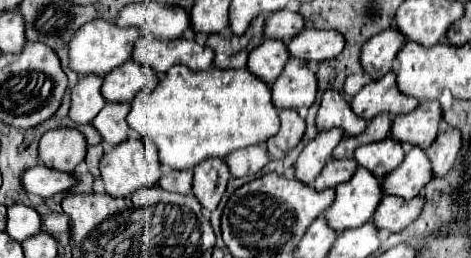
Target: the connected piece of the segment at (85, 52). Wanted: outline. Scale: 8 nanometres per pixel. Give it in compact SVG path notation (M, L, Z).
M94 19L80 27L76 35L72 37L70 47L70 67L80 75L108 75L112 69L124 65L128 59L132 59L134 43L140 37L140 29L136 27L118 27L112 21L106 19Z

